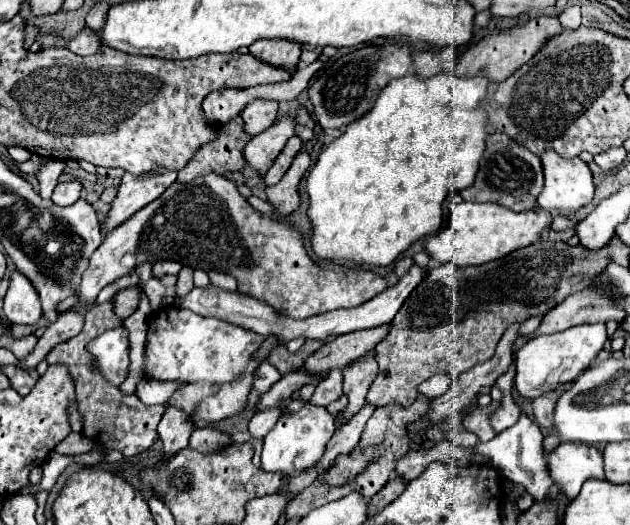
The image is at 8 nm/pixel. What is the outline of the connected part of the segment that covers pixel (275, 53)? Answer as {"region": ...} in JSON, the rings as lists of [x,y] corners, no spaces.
{"region":[[[259,39],[249,47],[249,53],[265,63],[287,67],[291,73],[297,71],[301,45],[289,39]]]}

